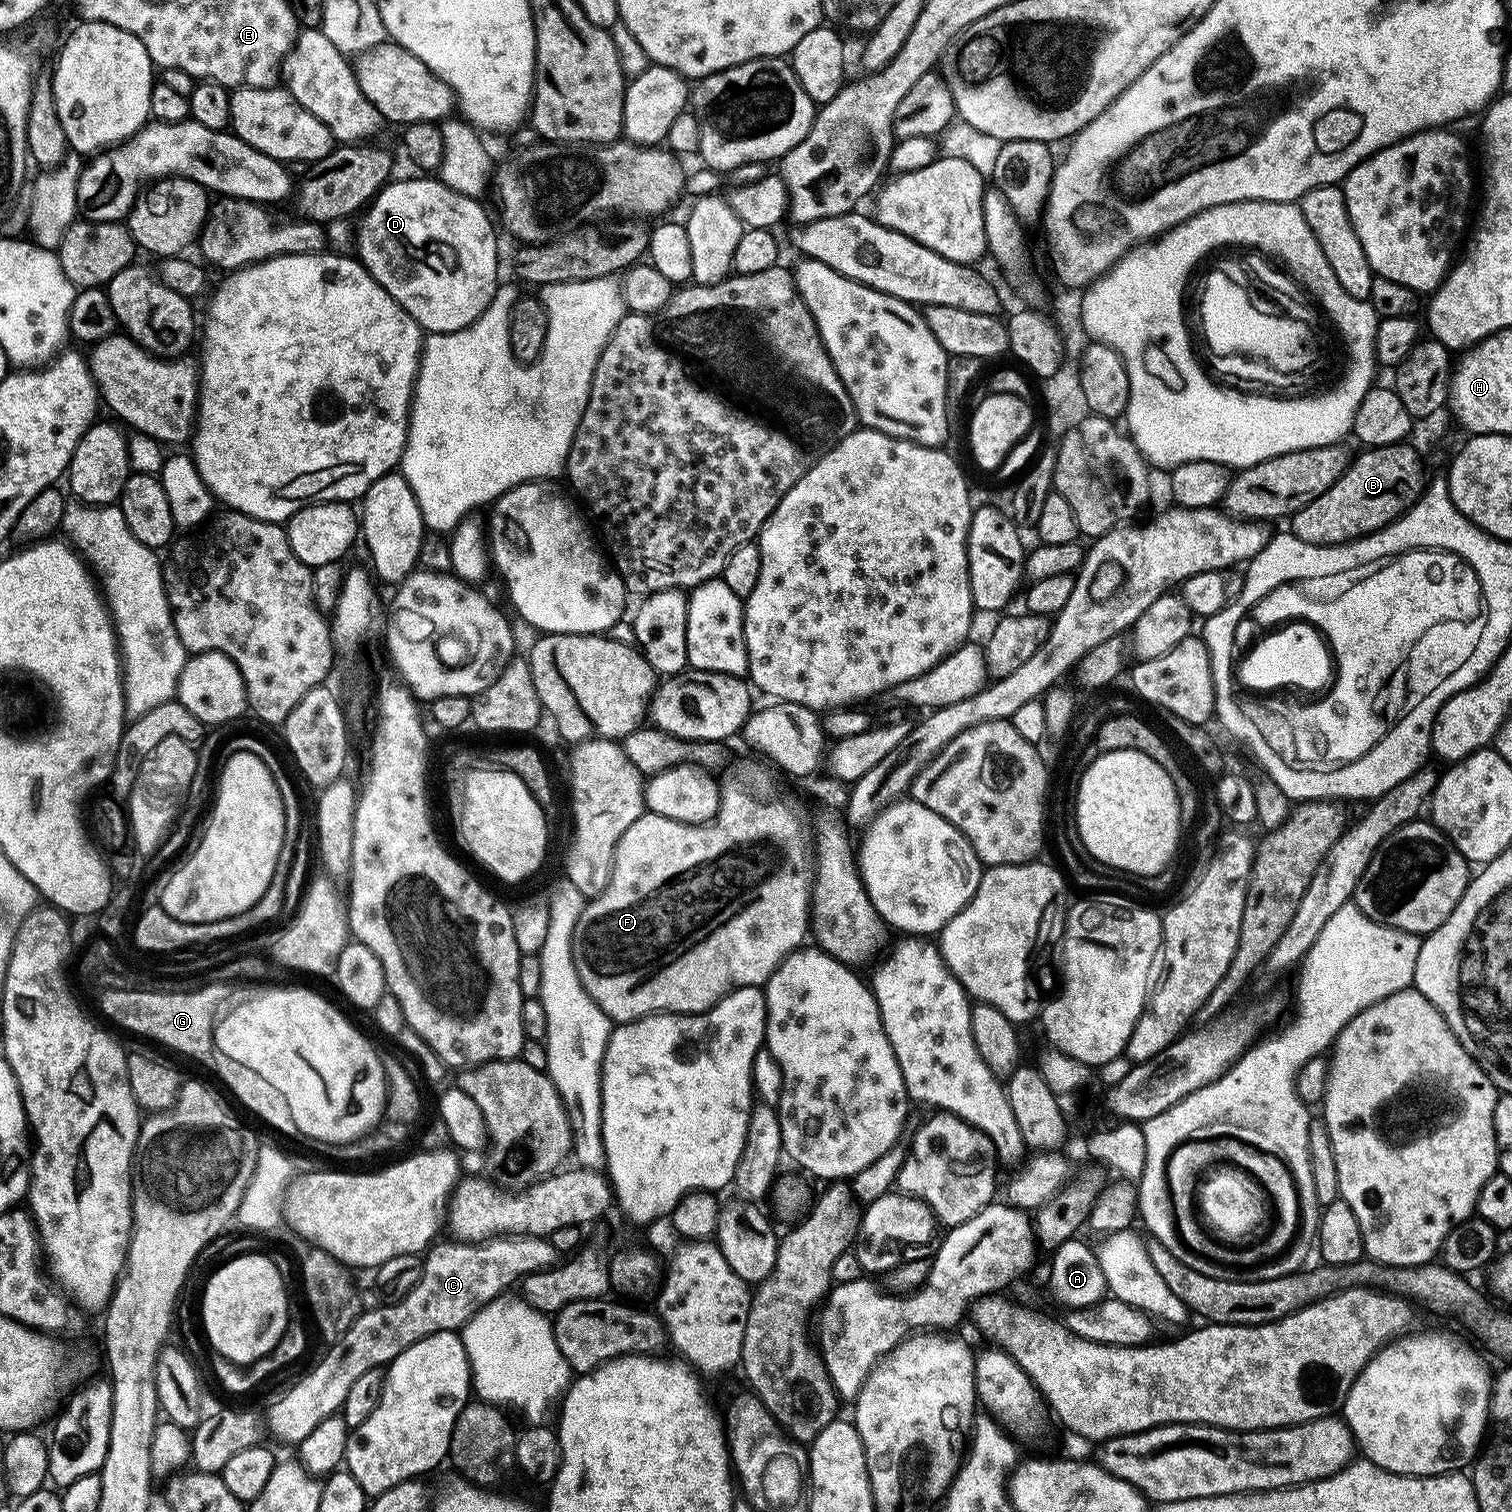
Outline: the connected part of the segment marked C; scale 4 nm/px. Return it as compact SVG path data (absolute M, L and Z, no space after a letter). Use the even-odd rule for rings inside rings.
M515 1237L515 1238L494 1238L490 1241L475 1244L472 1242L441 1242L431 1245L425 1253L421 1263L421 1272L418 1283L395 1302L381 1303L379 1308L369 1312L361 1311L357 1320L352 1323L350 1330L341 1340L335 1341L332 1348L316 1365L312 1372L308 1372L281 1400L276 1400L266 1412L266 1428L280 1440L292 1446L299 1445L301 1440L318 1426L327 1416L337 1415L343 1409L346 1402L346 1394L350 1394L350 1386L366 1374L366 1370L375 1368L383 1369L391 1364L402 1350L414 1346L414 1342L422 1337L432 1336L438 1332L450 1332L461 1329L474 1313L497 1299L514 1280L519 1281L527 1275L533 1275L555 1267L560 1260L560 1253L555 1250L552 1242L543 1237Z

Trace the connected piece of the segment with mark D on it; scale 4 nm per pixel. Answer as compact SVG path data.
M436 178L420 179L424 180L400 180L397 184L389 182L376 193L371 203L367 205L366 211L359 217L359 219L361 218L360 229L354 232L354 244L356 240L357 252L355 252L355 255L360 263L364 265L364 269L387 290L390 298L394 298L394 302L398 302L405 308L425 333L457 332L466 326L470 326L482 313L493 307L491 305L492 299L496 296L496 283L498 283L496 275L496 265L498 263L498 257L496 257L496 232L492 229L492 220L488 217L487 210L480 205L481 201L477 197L464 196L461 192L455 192L453 188L448 188Z

